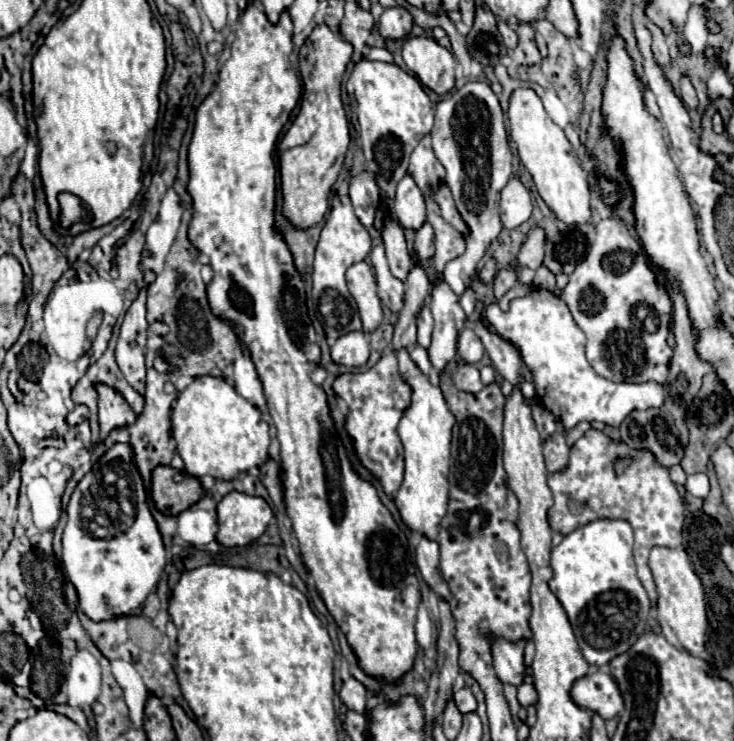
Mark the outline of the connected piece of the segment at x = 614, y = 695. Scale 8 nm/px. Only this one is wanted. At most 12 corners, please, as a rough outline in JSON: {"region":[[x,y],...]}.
{"region":[[595,672],[573,684],[575,704],[605,720],[625,708],[617,680]]}

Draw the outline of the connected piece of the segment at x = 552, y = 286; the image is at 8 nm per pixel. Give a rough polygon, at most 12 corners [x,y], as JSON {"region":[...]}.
{"region":[[545,266],[537,270],[535,286],[559,294],[555,274]]}

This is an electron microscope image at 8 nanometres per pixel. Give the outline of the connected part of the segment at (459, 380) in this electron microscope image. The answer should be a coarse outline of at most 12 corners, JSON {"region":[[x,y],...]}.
{"region":[[459,364],[453,382],[459,390],[483,390],[479,370]]}

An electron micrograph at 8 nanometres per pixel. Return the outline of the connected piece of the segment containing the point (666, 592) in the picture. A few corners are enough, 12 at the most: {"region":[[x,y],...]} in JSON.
{"region":[[657,546],[649,568],[669,644],[704,660],[707,604],[685,548]]}

